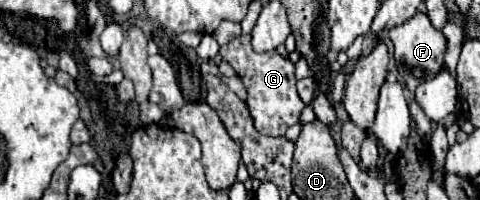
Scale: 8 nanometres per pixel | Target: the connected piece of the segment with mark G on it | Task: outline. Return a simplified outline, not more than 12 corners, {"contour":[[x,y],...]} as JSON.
{"contour":[[249,35],[219,53],[247,87],[263,135],[285,135],[305,107],[295,65],[255,53]]}

